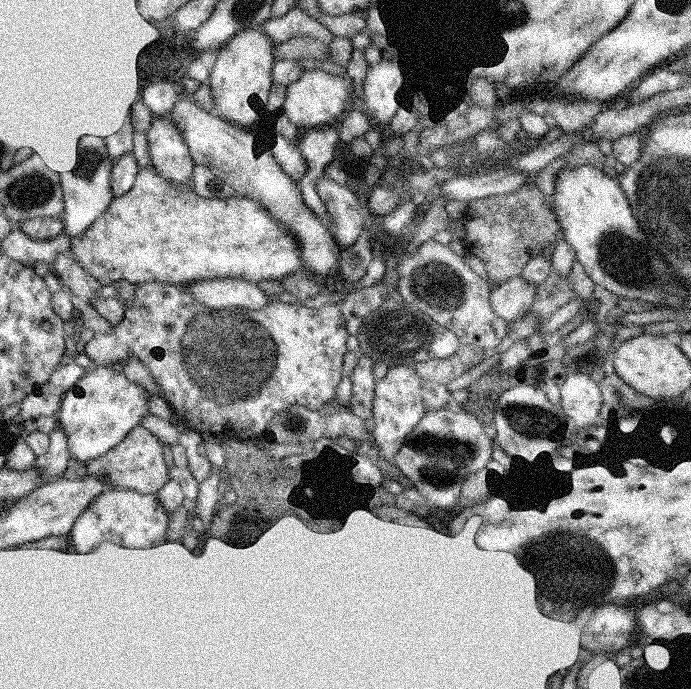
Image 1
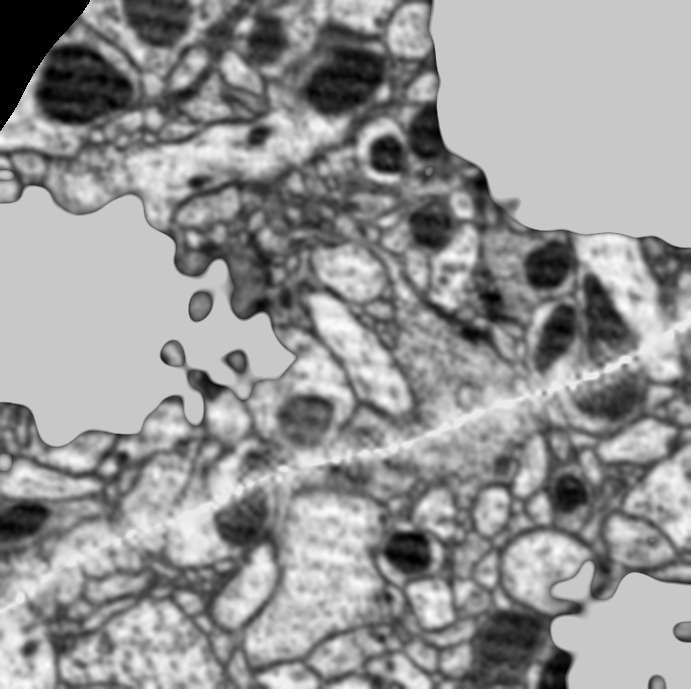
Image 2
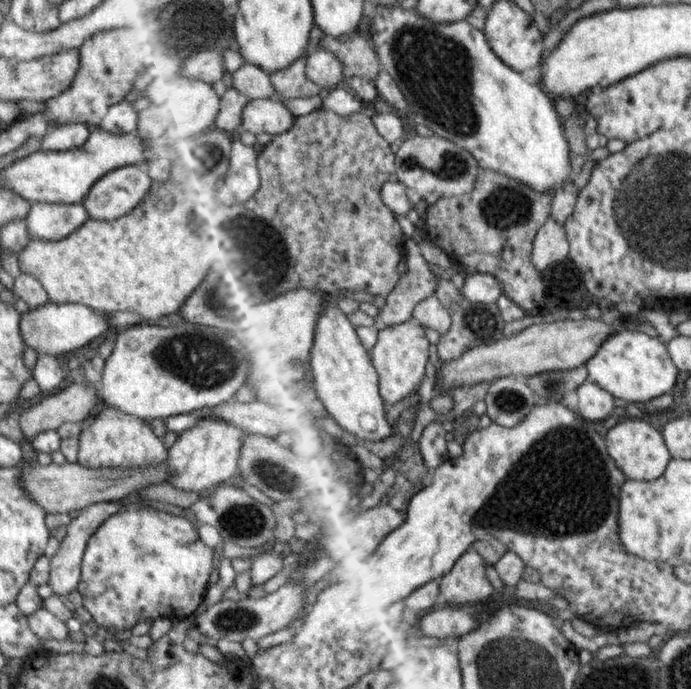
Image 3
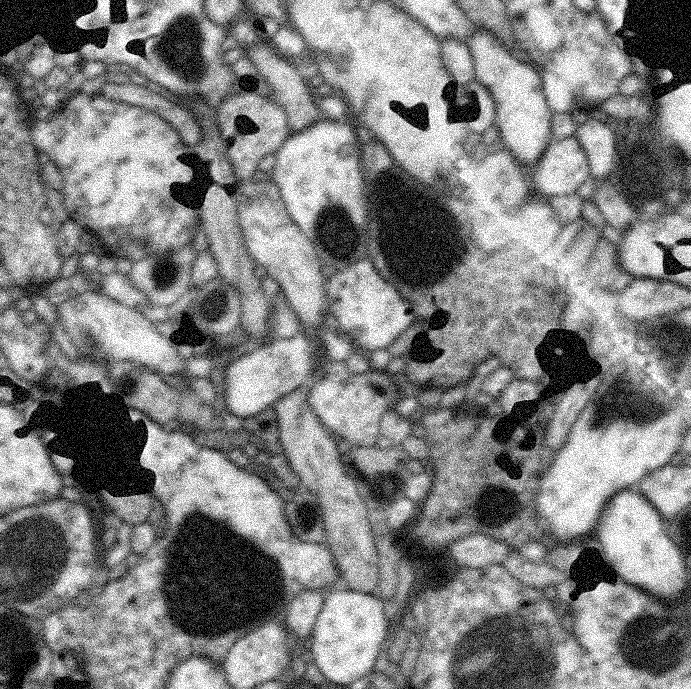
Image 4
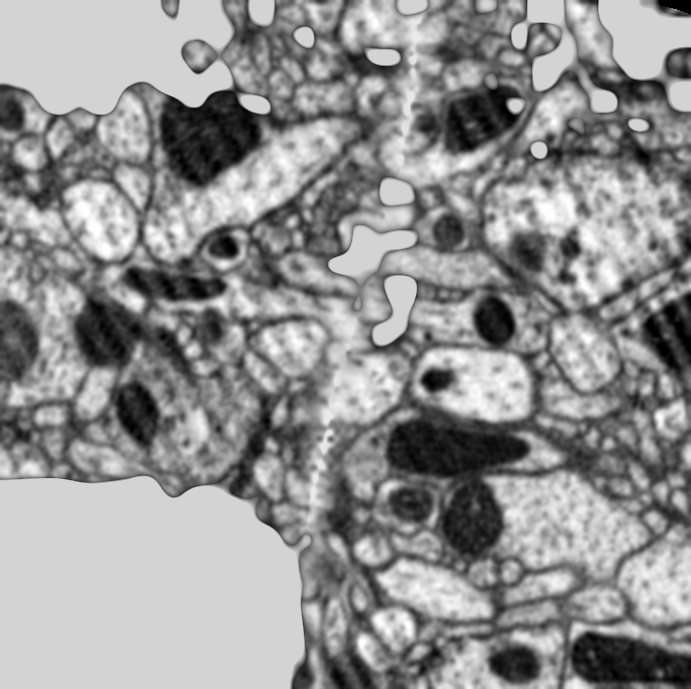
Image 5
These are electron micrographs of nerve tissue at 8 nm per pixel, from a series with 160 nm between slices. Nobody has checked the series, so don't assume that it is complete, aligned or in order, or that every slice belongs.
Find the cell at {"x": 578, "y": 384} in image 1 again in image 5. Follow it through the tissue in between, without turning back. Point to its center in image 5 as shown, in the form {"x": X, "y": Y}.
{"x": 132, "y": 178}

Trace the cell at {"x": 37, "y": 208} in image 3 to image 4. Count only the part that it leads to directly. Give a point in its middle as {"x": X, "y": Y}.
{"x": 456, "y": 58}

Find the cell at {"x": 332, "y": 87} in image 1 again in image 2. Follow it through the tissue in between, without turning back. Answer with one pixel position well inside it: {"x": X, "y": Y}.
{"x": 491, "y": 511}

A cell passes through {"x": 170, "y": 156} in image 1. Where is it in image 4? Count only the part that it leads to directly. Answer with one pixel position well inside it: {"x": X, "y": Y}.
{"x": 563, "y": 168}

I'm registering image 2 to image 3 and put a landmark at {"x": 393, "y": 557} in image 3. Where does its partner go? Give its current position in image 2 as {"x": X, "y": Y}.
{"x": 192, "y": 180}

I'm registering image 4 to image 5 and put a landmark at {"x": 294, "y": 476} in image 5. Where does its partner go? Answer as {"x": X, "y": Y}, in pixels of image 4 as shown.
{"x": 485, "y": 341}

